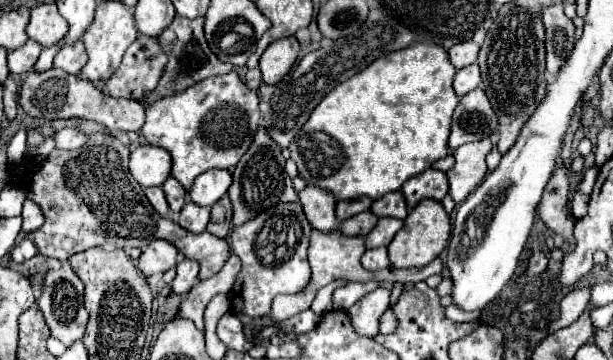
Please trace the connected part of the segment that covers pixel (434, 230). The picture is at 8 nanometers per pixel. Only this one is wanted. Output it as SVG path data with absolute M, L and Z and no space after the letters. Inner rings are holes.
M422 200L416 208L410 210L408 218L404 220L402 230L394 236L394 240L388 246L390 262L396 268L412 268L412 266L426 266L430 264L448 244L448 234L450 234L450 218L444 212L442 204L436 200Z

